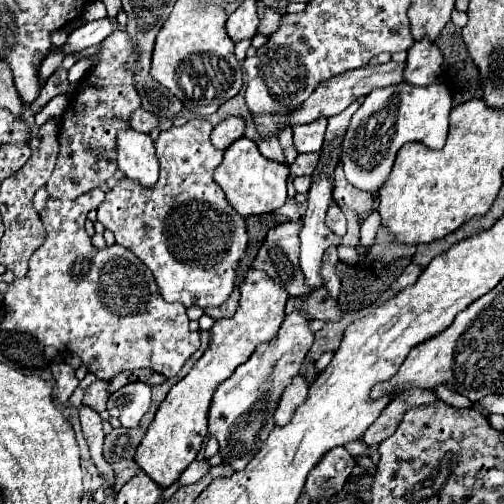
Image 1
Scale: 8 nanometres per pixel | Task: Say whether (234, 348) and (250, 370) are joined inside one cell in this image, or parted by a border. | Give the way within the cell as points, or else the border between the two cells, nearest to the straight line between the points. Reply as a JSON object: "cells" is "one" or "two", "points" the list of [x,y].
{"cells":"two","points":[[225,382],[231,377],[237,367],[240,367],[245,361],[249,360],[249,357],[251,357],[260,344],[265,343]]}

